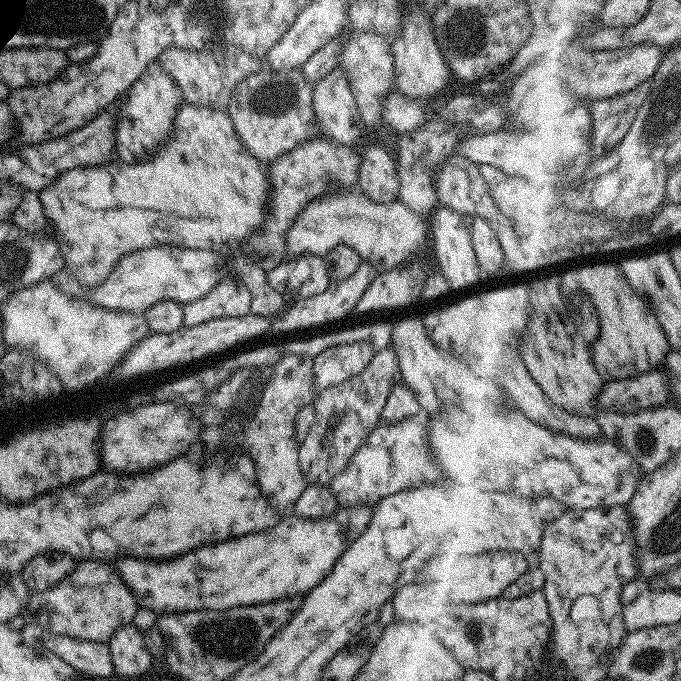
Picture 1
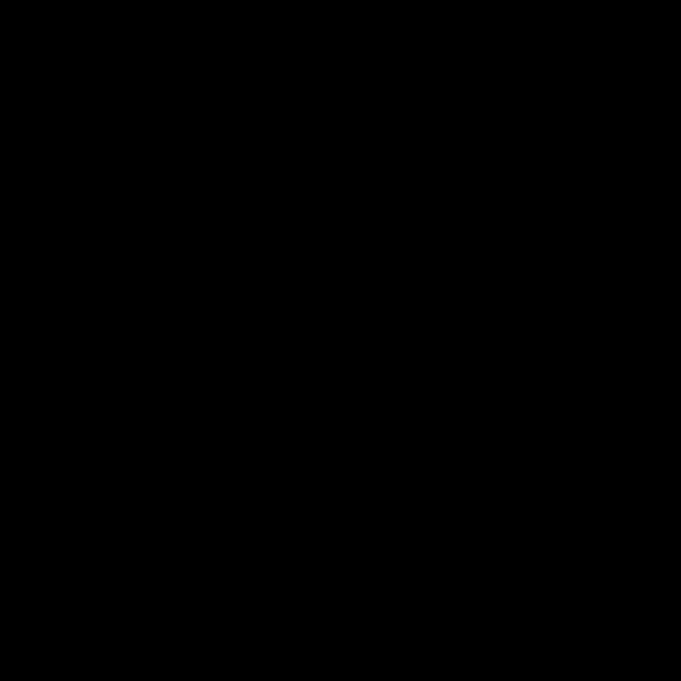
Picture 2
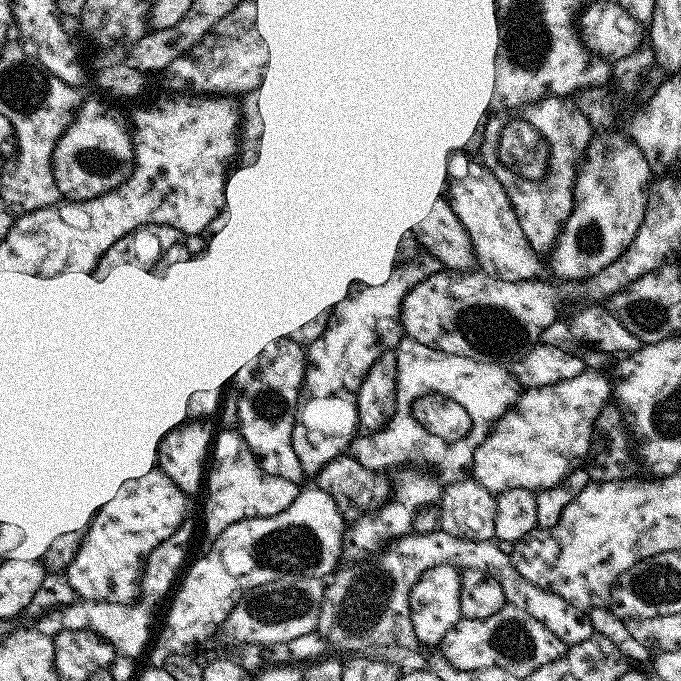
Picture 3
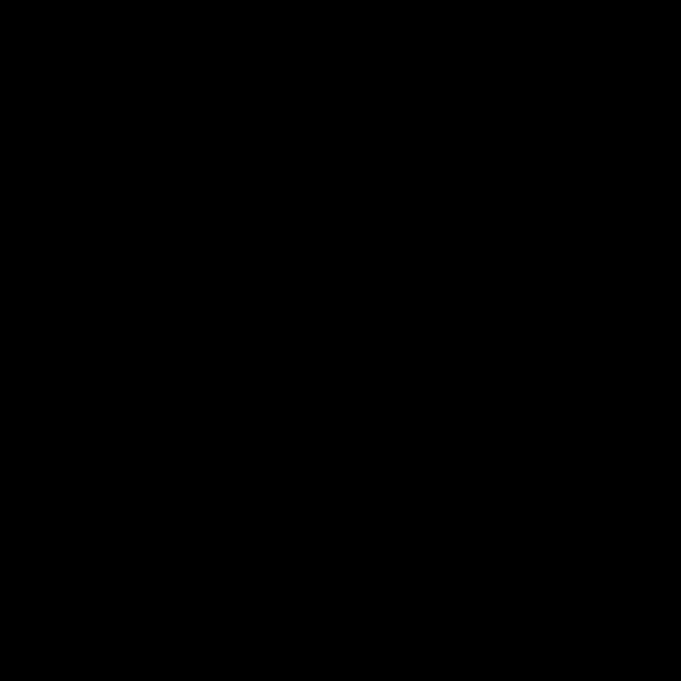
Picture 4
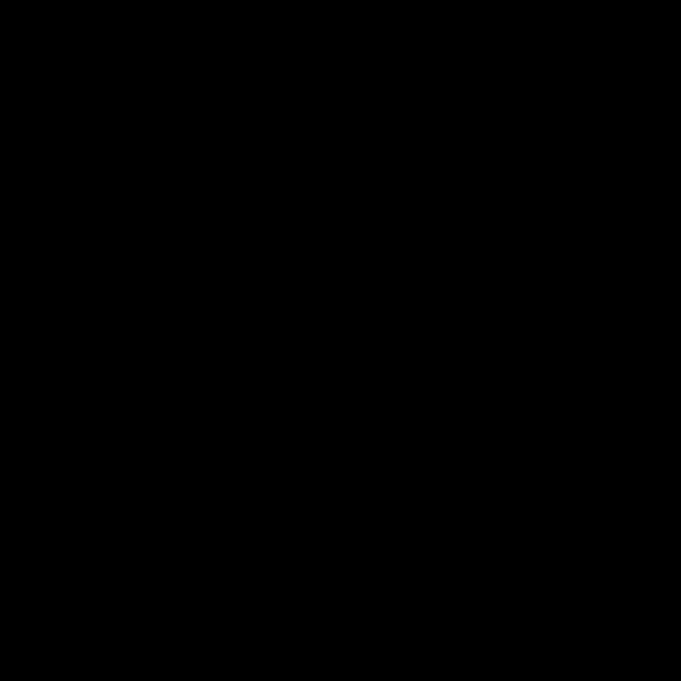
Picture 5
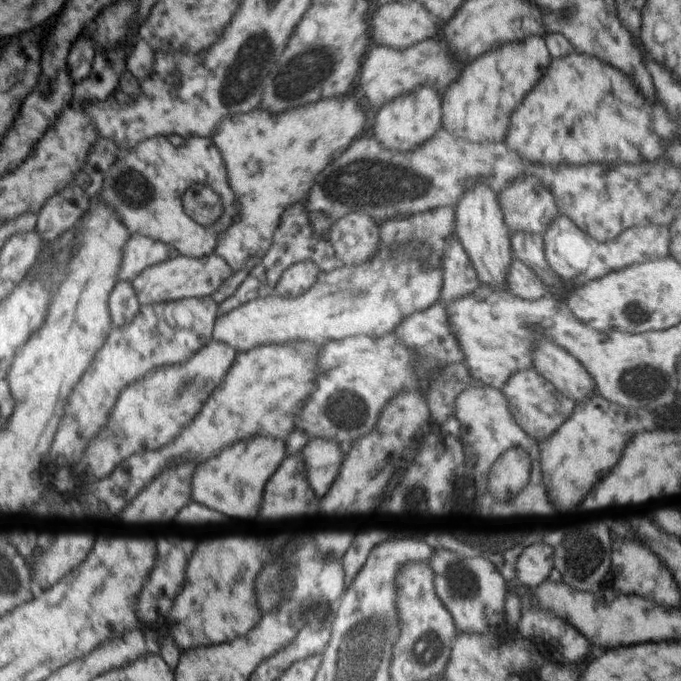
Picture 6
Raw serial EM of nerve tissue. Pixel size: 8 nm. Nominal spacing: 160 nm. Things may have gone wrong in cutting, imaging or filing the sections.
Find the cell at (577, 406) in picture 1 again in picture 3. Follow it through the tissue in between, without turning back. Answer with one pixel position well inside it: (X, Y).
(539, 208)

